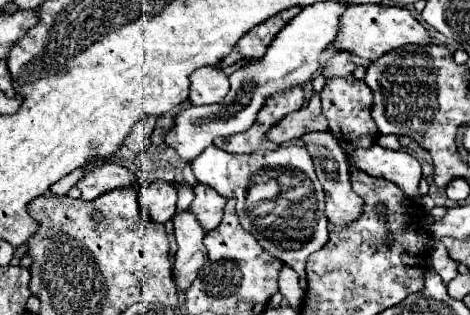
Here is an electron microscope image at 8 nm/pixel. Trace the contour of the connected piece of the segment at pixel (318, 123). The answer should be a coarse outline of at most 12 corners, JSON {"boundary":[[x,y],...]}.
{"boundary":[[320,96],[288,114],[268,132],[284,144],[308,132],[328,130]]}

